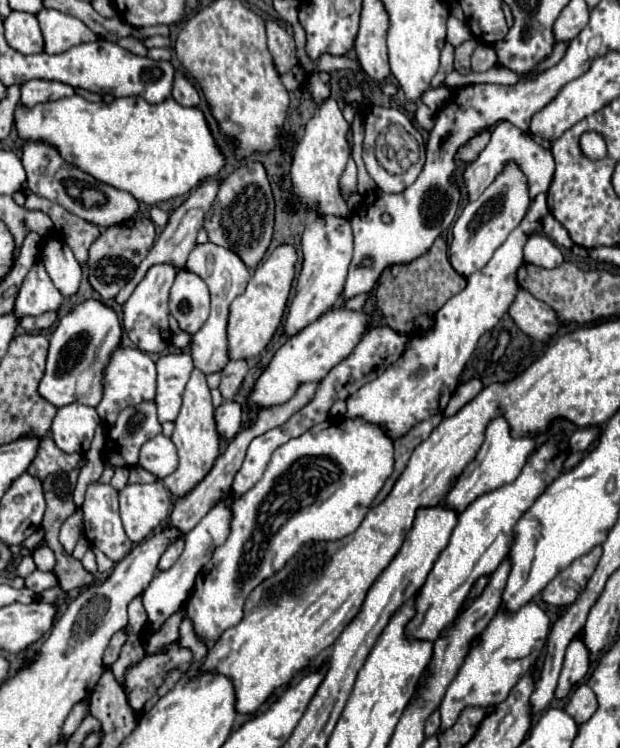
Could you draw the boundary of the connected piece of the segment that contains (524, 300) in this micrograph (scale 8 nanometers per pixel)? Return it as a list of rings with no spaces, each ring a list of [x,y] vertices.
[[[521,289],[509,309],[509,315],[517,323],[517,327],[529,337],[549,343],[559,333],[559,319],[555,309],[547,303],[535,299],[531,293]]]

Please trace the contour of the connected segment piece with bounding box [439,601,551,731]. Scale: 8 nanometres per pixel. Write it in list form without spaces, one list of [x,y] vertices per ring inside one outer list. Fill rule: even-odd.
[[[529,601],[515,613],[499,609],[487,625],[487,629],[481,633],[481,641],[475,647],[471,647],[463,667],[451,681],[441,701],[441,731],[447,729],[447,725],[453,725],[459,713],[469,705],[493,707],[505,701],[515,681],[519,681],[519,677],[525,675],[535,665],[535,661],[539,661],[549,635],[549,627],[551,621],[547,613],[533,601]]]

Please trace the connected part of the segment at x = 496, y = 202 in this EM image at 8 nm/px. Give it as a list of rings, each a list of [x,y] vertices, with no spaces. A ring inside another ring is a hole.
[[[515,161],[505,163],[503,171],[495,177],[495,181],[483,191],[483,195],[467,203],[463,213],[453,223],[453,239],[449,245],[449,261],[457,273],[469,277],[487,265],[493,253],[503,245],[507,235],[521,223],[529,209],[529,181],[521,167]]]

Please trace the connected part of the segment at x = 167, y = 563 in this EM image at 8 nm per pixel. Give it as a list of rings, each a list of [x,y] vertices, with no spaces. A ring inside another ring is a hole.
[[[177,539],[177,541],[171,543],[171,545],[167,547],[167,551],[161,555],[161,559],[159,559],[159,569],[161,569],[161,571],[169,569],[169,567],[179,559],[181,551],[183,551],[183,539]]]

